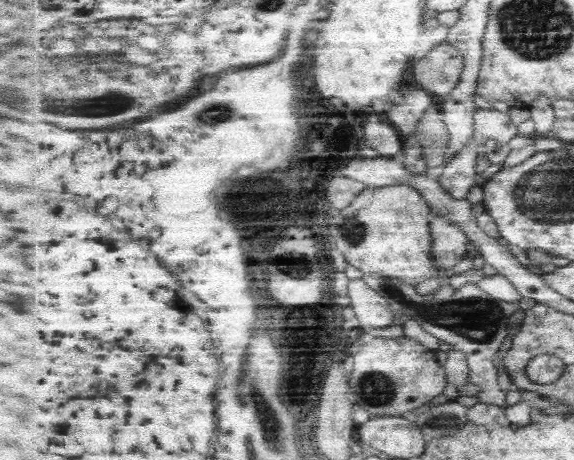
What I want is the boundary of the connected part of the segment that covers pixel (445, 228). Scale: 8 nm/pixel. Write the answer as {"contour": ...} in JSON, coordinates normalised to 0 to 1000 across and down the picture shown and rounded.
{"contour":[[[774,470],[751,480],[754,561],[765,587],[787,585],[815,546],[817,515],[808,500]]]}

